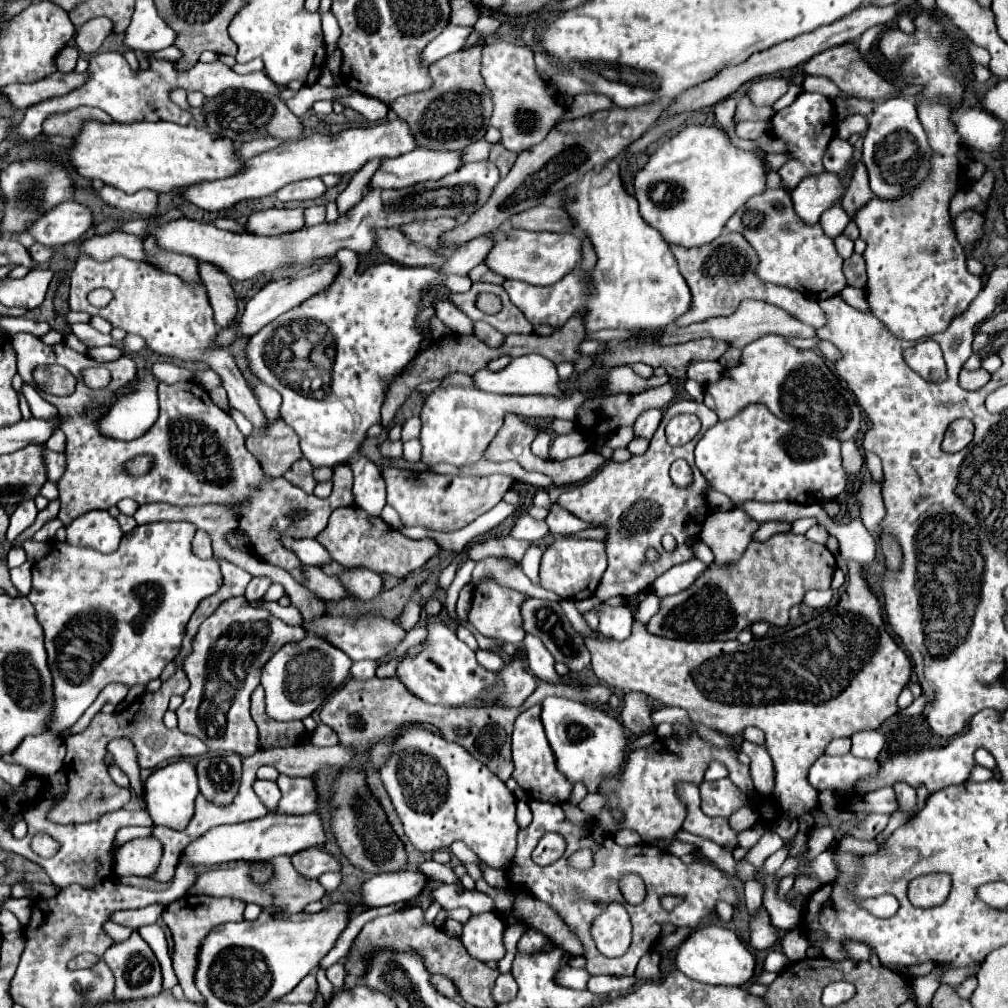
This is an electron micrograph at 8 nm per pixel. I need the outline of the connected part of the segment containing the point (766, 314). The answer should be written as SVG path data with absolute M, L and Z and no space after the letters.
M743 301L739 305L739 309L733 315L729 315L729 317L713 317L711 321L693 323L693 325L675 327L675 329L669 327L667 333L657 343L687 343L691 339L713 337L713 339L725 339L733 347L741 349L743 345L747 345L749 341L755 341L757 337L761 337L765 333L781 333L783 337L799 337L799 339L817 337L817 331L811 325L799 321L797 317L793 317L791 313L787 313L785 309L781 309L777 305L769 305L769 303L763 303L763 301Z

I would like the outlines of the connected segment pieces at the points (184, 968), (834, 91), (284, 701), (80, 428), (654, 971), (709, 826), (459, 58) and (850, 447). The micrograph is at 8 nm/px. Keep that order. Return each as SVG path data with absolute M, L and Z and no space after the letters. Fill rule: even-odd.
M187 895L183 899L177 899L173 903L169 903L163 911L163 921L171 931L173 937L173 969L175 975L179 979L179 985L183 987L183 993L189 1001L201 1001L201 993L197 993L195 985L193 985L193 969L195 969L195 961L197 961L197 945L201 945L201 941L205 939L205 933L209 933L209 929L213 929L213 925L221 925L227 921L241 921L243 919L243 911L245 911L245 903L239 899L229 899L229 897L199 897L199 895Z
M811 75L805 77L803 91L815 91L815 93L821 93L829 99L835 99L839 95L839 87L833 85L833 81L829 81L825 77L811 77Z
M309 633L303 641L281 647L265 665L261 677L269 717L279 721L309 717L325 701L325 695L345 683L351 665L353 661L345 653L321 641L321 637L309 637Z
M15 333L11 335L11 345L17 353L17 373L23 377L23 383L33 385L31 371L39 363L57 363L67 367L75 379L77 387L67 397L49 395L41 389L39 395L57 405L59 413L69 413L69 421L61 425L61 431L65 433L65 459L67 467L61 479L57 481L59 499L61 499L61 511L59 519L67 527L69 521L77 519L79 515L93 511L93 509L109 509L123 497L129 497L143 503L155 503L165 501L173 505L203 505L203 503L227 503L237 505L239 501L247 501L239 529L243 529L251 537L251 547L255 553L261 553L267 563L279 565L285 571L289 571L295 581L301 583L301 563L293 553L285 551L283 545L279 545L281 535L291 537L315 537L321 529L325 529L329 515L339 507L351 507L355 505L353 497L353 471L349 465L337 465L333 475L333 491L329 497L319 499L315 495L307 495L303 489L291 485L287 479L265 479L261 473L259 463L255 457L245 449L245 439L241 437L235 421L219 409L209 393L197 385L195 381L183 381L183 383L161 383L159 385L159 419L153 423L153 427L139 439L133 439L131 443L115 441L101 437L97 433L97 421L89 421L81 417L81 409L85 405L93 405L93 401L101 401L105 393L111 393L113 389L129 383L129 379L135 377L135 361L129 357L121 357L111 363L97 363L91 357L73 351L63 341L49 347L39 337L31 333ZM89 367L105 367L111 371L111 381L103 389L91 389L83 381L83 371ZM137 455L151 455L153 465L149 473L145 475L129 475L125 471L125 465L135 459ZM291 511L303 513L301 517L289 517Z
M647 953L641 957L639 965L637 965L637 973L635 977L639 981L659 981L661 979L661 969L659 969L659 963L661 963L661 957L657 953Z
M679 785L679 797L687 803L687 817L683 821L685 831L709 839L717 845L731 845L733 849L739 847L739 831L729 825L729 819L711 819L701 811L701 797L697 787Z
M479 45L451 53L449 57L429 65L429 77L433 81L429 89L399 97L397 101L389 103L389 109L393 109L399 119L409 125L417 147L427 147L431 151L461 151L467 145L483 139L489 127L493 101L479 73L479 63Z
M855 439L843 441L843 443L841 443L841 453L843 453L843 465L845 465L845 471L847 471L849 475L859 473L863 461L861 461L861 453L859 453L859 449L857 449L857 445L855 445Z

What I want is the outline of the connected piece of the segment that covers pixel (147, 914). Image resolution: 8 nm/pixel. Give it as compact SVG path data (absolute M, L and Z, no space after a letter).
M151 905L145 909L137 909L137 911L121 911L121 913L113 913L111 921L119 923L119 925L127 925L127 927L143 927L143 925L151 925L155 923L155 919L161 915L163 905Z

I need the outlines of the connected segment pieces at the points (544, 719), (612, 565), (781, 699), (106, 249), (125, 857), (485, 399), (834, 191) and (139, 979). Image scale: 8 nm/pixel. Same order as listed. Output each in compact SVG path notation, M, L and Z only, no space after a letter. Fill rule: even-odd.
M545 697L541 703L541 723L545 727L551 749L557 757L557 767L573 783L583 781L589 793L597 793L603 775L615 775L621 769L627 737L621 723L593 705L577 703L565 697Z
M679 399L675 401L671 407L665 409L663 421L659 425L659 429L655 431L649 449L639 455L639 457L647 457L647 485L639 479L637 475L637 465L629 459L625 463L605 463L591 479L587 479L581 485L569 487L567 491L563 491L559 495L559 503L565 505L565 509L569 509L569 513L573 513L575 517L583 519L587 523L595 523L599 527L605 527L609 531L607 535L607 543L605 543L605 551L607 551L607 559L609 559L609 567L603 573L599 587L595 591L595 597L605 601L609 597L631 597L643 591L649 591L649 587L653 585L653 581L665 573L669 567L683 563L685 557L687 561L695 557L693 553L693 545L699 541L701 529L703 525L697 525L697 533L691 535L691 539L685 543L685 519L689 517L707 517L709 515L709 501L707 495L711 491L709 481L701 475L701 472L695 465L694 449L695 441L683 445L683 447L671 447L665 441L665 425L669 419L673 419L675 415L681 413L695 413L701 419L701 431L699 435L703 435L709 427L713 427L717 423L717 415L705 407L703 403L697 403L693 399ZM677 459L685 459L693 471L693 483L687 489L679 489L671 483L669 479L669 467L673 461ZM663 535L673 535L677 539L677 555L673 553L665 553L661 549L661 537ZM647 549L655 549L659 553L659 559L653 563L645 561L645 553Z
M849 561L847 569L849 585L835 605L835 631L833 607L825 607L823 613L817 613L809 621L787 629L781 635L757 637L747 645L737 641L703 643L657 637L633 617L631 637L625 641L583 637L585 647L591 653L591 667L609 687L639 691L667 707L681 707L693 723L703 723L719 733L734 736L747 725L761 729L775 771L773 797L789 817L801 817L819 803L819 793L807 783L807 771L813 761L825 753L833 739L853 737L859 731L875 731L885 719L895 715L899 711L897 697L913 673L911 659L887 633L883 603L863 577L863 565Z
M109 233L109 235L87 237L81 243L79 251L89 253L97 261L105 261L115 255L123 255L133 261L147 261L143 239L129 233Z
M153 837L133 839L125 843L113 857L117 877L123 875L151 875L161 859L161 843Z
M449 387L435 389L423 403L421 409L421 463L451 463L455 467L465 467L485 459L485 449L497 435L507 413L517 413L527 419L537 417L555 417L555 419L573 419L577 409L589 399L589 393L577 391L571 397L541 397L541 395L495 395L483 393L479 389Z
M851 169L847 173L845 183L839 181L833 173L823 173L821 177L805 177L793 191L791 201L795 213L807 221L809 225L815 225L823 211L833 207L845 193L845 185L851 177Z
M133 933L127 941L115 943L109 947L103 955L103 961L109 965L109 969L115 975L115 993L113 999L117 1003L129 1003L129 1001L141 1001L141 999L151 999L157 997L163 987L161 987L161 969L159 963L149 949L149 945L141 939L139 933Z

